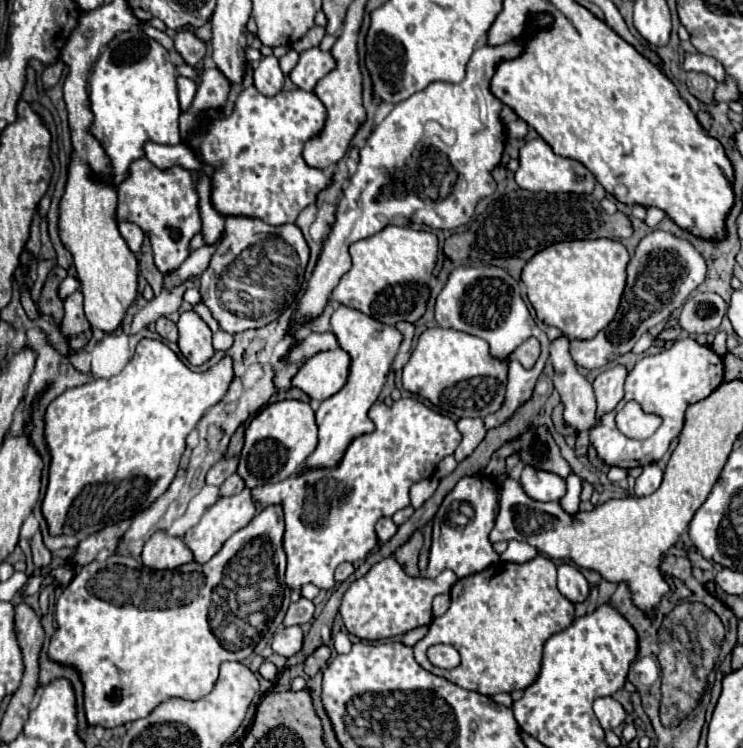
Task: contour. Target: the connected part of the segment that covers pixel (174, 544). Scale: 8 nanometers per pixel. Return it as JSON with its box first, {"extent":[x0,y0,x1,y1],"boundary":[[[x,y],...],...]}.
{"extent":[142,531,192,571],"boundary":[[[156,531],[142,549],[142,563],[150,569],[164,571],[176,569],[192,561],[192,551],[180,537],[170,537],[164,531]]]}

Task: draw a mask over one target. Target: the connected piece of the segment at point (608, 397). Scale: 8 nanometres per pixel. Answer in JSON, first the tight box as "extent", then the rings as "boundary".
{"extent":[594,367,626,419],"boundary":[[[614,367],[610,371],[604,371],[594,381],[594,395],[598,401],[598,419],[602,419],[606,413],[614,411],[616,403],[624,397],[624,379],[626,379],[624,367]]]}

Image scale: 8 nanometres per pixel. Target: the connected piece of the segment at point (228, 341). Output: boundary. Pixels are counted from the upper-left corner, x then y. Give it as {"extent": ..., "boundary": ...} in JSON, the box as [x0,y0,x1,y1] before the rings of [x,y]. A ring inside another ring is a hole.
{"extent":[214,331,234,351],"boundary":[[[226,331],[214,333],[214,349],[216,351],[228,351],[232,347],[232,343],[234,343],[234,337],[230,333],[226,333]]]}

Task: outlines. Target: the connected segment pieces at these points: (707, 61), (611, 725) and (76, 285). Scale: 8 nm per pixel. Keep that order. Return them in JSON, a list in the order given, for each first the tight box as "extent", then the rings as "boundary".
[{"extent":[684,53,726,81],"boundary":[[[686,53],[686,59],[684,59],[684,69],[686,71],[698,71],[698,73],[706,73],[710,77],[714,77],[716,81],[722,81],[726,71],[724,67],[714,61],[714,57],[708,57],[708,55],[702,55],[702,53]]]},{"extent":[594,697,626,731],"boundary":[[[598,697],[594,701],[594,713],[600,721],[600,725],[610,731],[610,729],[616,729],[618,725],[624,723],[626,719],[626,711],[624,707],[614,699],[614,697]]]},{"extent":[58,277,80,297],"boundary":[[[66,277],[62,283],[60,283],[60,289],[58,289],[58,293],[60,293],[60,297],[68,297],[68,295],[72,295],[74,291],[78,291],[80,289],[80,281],[76,279],[76,277]]]}]

